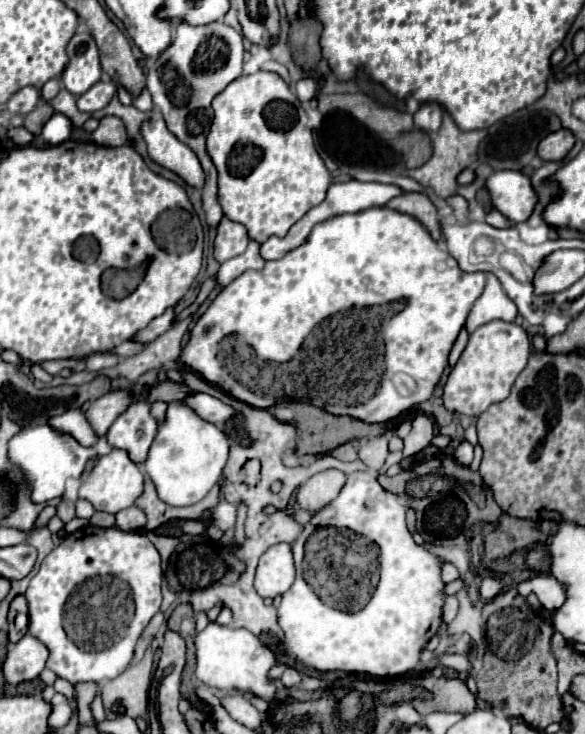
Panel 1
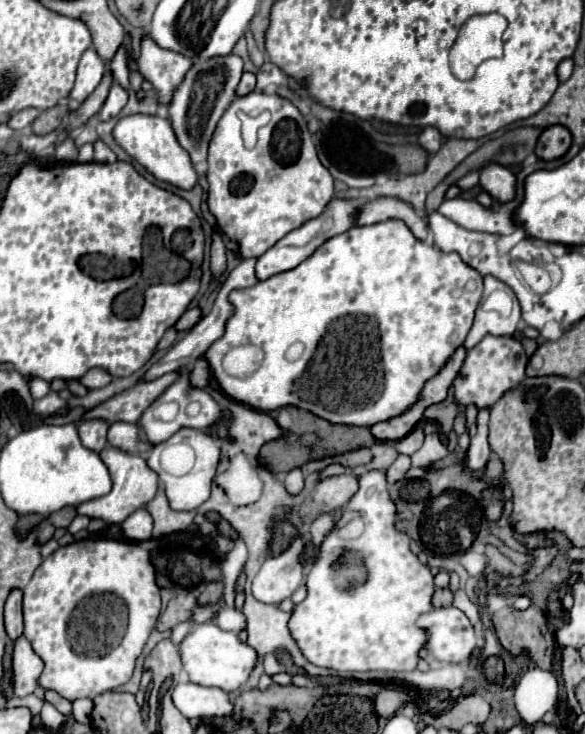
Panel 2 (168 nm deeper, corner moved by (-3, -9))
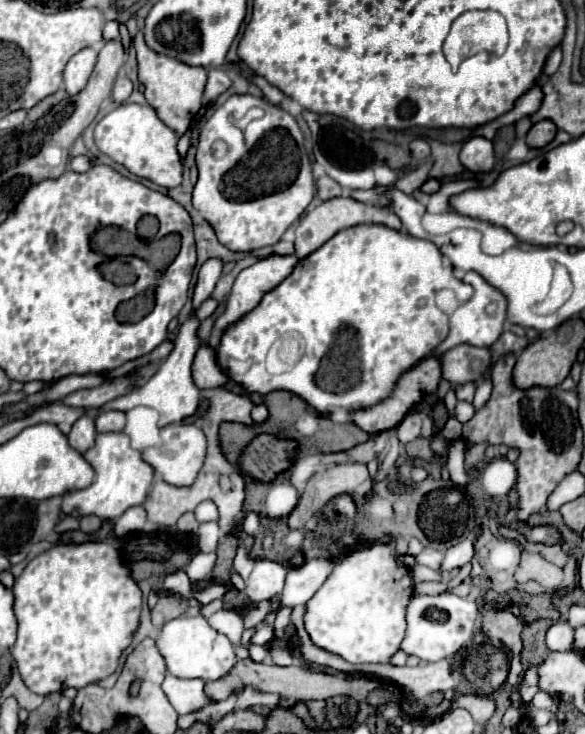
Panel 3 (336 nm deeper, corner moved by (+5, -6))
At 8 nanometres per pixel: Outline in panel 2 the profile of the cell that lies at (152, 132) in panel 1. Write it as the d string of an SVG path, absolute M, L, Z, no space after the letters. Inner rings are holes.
M129 115L119 119L119 123L113 129L115 141L135 159L139 161L155 179L167 181L179 189L193 189L197 183L195 167L191 165L189 153L177 143L177 137L171 129L171 123L163 117L151 117L151 115Z

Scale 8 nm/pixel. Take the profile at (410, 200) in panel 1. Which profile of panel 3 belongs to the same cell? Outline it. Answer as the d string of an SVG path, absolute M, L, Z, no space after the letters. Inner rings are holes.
M331 198L319 206L315 206L311 212L307 212L303 216L303 220L297 224L295 234L295 256L299 260L307 258L311 252L315 252L317 248L321 248L329 238L333 238L339 230L343 228L351 228L351 226L359 226L359 224L383 224L389 226L393 230L401 230L401 220L387 208L381 206L367 206L363 202L357 202L353 198Z

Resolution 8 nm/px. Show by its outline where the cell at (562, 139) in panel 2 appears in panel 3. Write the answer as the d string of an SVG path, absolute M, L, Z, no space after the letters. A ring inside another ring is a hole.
M541 120L539 124L533 124L533 128L529 130L527 146L529 148L543 148L553 140L555 134L557 134L555 124L551 124L551 120Z

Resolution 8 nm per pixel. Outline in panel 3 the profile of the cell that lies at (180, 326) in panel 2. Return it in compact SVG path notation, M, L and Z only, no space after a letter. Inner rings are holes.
M209 298L209 300L205 300L205 302L201 304L201 308L199 308L195 314L197 314L197 318L199 318L199 320L205 320L205 318L213 316L213 312L217 310L217 306L219 306L219 302L217 302L217 300L213 300L213 298Z

